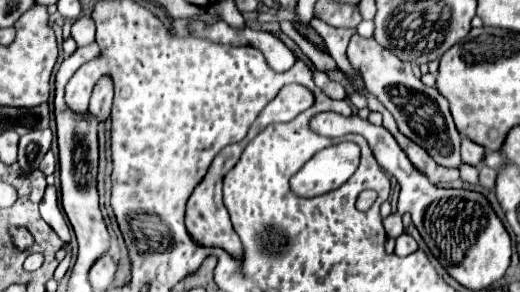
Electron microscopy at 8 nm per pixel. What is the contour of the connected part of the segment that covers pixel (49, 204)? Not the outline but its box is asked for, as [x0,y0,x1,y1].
[40,185,70,245]

